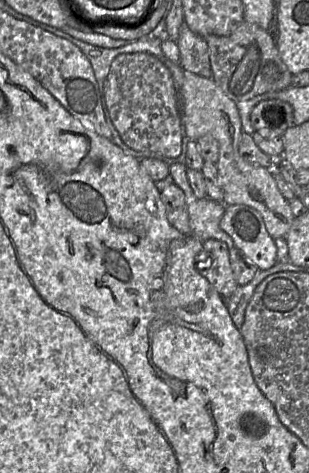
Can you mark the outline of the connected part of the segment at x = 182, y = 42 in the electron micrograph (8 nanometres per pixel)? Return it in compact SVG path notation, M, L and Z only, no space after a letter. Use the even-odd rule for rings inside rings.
M183 22L176 44L180 53L180 66L183 70L205 78L212 78L209 48L203 37L192 32Z

